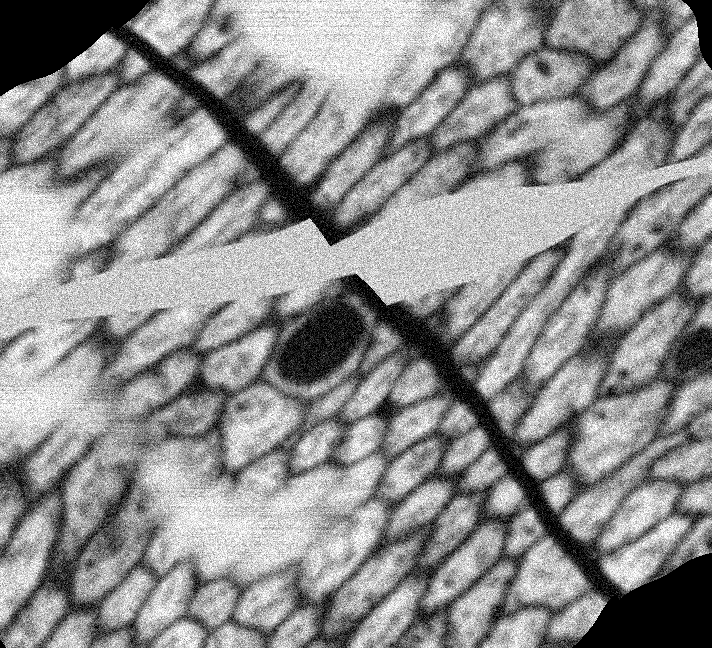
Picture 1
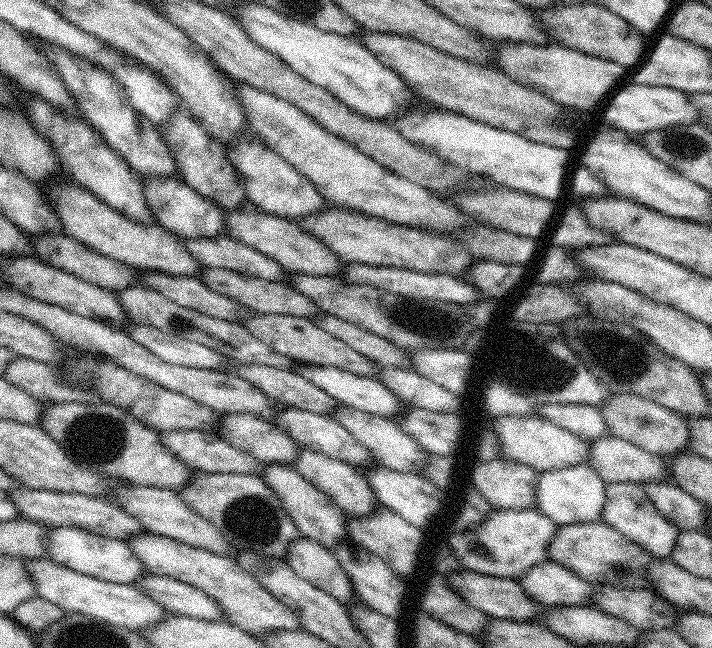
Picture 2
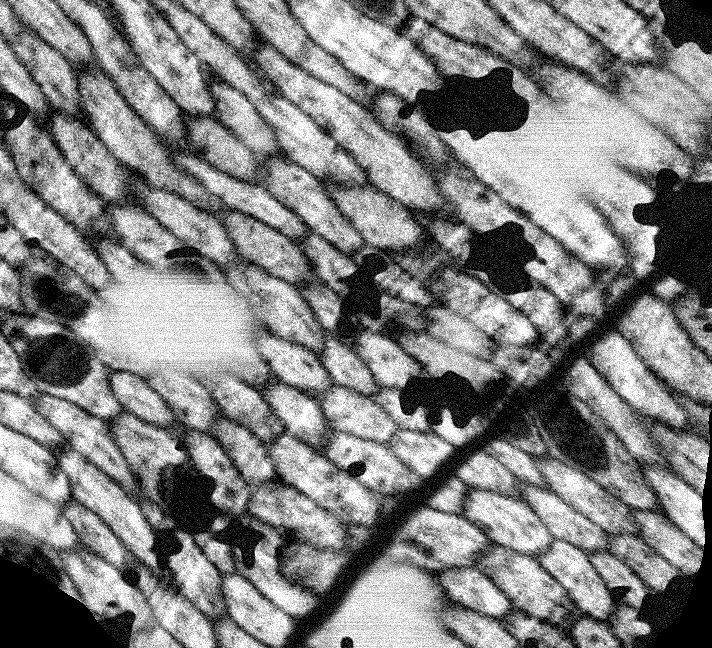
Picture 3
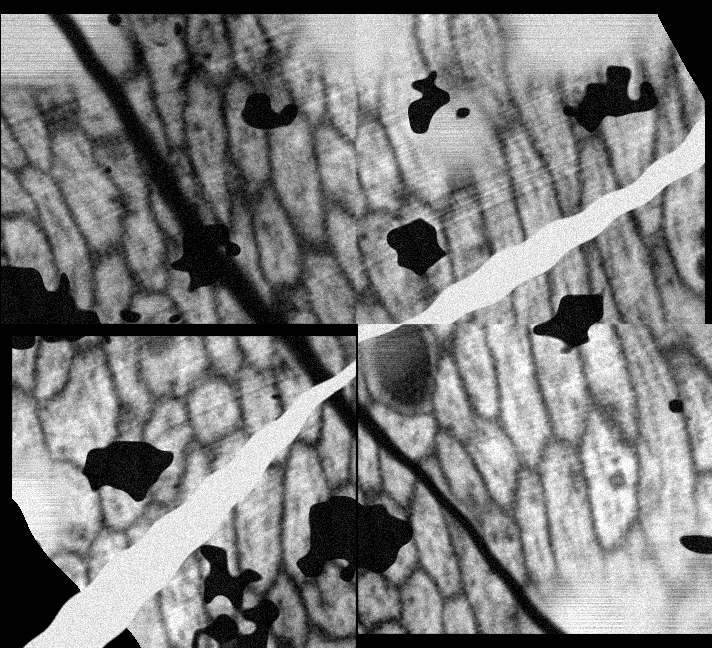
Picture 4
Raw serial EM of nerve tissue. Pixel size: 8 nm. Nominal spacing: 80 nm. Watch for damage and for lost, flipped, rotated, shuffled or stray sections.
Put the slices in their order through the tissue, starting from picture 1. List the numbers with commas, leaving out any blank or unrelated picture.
1, 4, 2, 3

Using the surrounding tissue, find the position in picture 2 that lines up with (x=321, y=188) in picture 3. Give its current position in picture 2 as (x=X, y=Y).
(x=264, y=212)

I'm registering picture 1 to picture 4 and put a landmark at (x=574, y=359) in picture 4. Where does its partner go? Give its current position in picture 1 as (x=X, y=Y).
(x=172, y=192)

